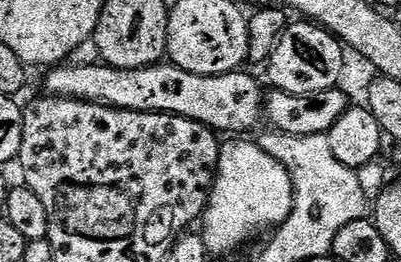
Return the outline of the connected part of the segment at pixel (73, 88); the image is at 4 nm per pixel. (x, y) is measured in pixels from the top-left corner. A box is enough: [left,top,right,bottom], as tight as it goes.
[45,61,265,133]

